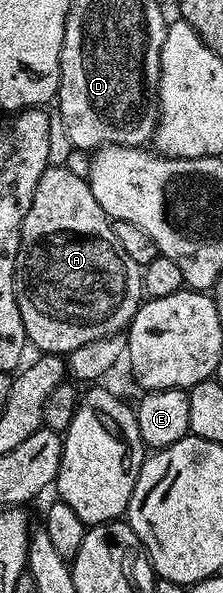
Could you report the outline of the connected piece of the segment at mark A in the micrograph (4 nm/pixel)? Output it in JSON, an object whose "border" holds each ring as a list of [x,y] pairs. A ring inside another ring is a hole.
{"border":[[[50,166],[45,170],[42,174],[42,178],[38,178],[38,190],[34,190],[34,198],[30,202],[30,210],[26,214],[26,218],[22,222],[22,226],[20,227],[20,245],[18,246],[18,254],[16,255],[16,301],[18,302],[18,310],[22,314],[22,326],[24,327],[24,334],[29,345],[32,344],[44,354],[67,354],[73,352],[74,350],[78,350],[78,346],[86,346],[90,342],[98,342],[102,338],[106,338],[107,336],[115,336],[117,334],[123,333],[125,329],[127,329],[128,325],[132,323],[132,319],[134,318],[134,314],[140,309],[142,303],[142,297],[144,296],[144,281],[142,279],[142,268],[141,265],[136,264],[134,262],[134,258],[130,258],[130,254],[126,254],[126,250],[122,250],[122,246],[118,242],[118,238],[114,234],[114,230],[112,229],[111,223],[108,219],[108,215],[102,210],[102,206],[98,206],[98,202],[94,198],[94,194],[90,190],[90,186],[88,185],[87,179],[83,175],[80,176],[76,172],[71,172],[71,167],[68,166]]]}

